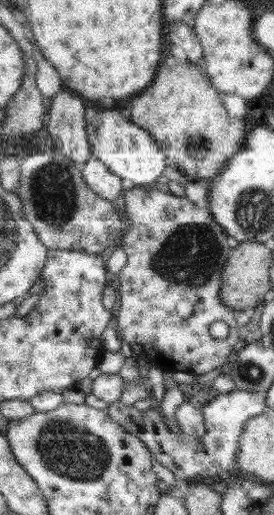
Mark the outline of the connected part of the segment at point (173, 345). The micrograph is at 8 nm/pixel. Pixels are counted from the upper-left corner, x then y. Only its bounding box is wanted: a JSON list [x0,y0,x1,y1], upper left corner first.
[116,186,239,376]

